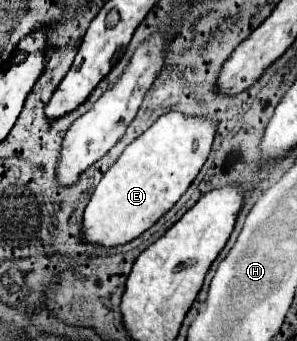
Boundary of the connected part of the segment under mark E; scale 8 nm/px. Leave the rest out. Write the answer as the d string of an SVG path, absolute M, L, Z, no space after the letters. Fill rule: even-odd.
M177 111L161 115L103 175L85 209L81 241L93 247L117 247L153 227L189 189L207 161L213 137L215 123L207 117L187 117Z

